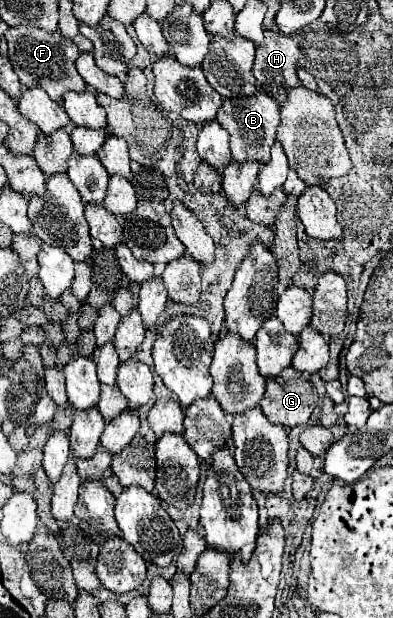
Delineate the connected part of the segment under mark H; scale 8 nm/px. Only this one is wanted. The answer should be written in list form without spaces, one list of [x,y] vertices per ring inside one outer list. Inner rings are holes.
[[[269,29],[263,33],[263,43],[255,49],[253,75],[257,79],[257,87],[271,95],[277,103],[283,103],[287,99],[287,91],[299,85],[295,71],[301,51],[289,35]]]

